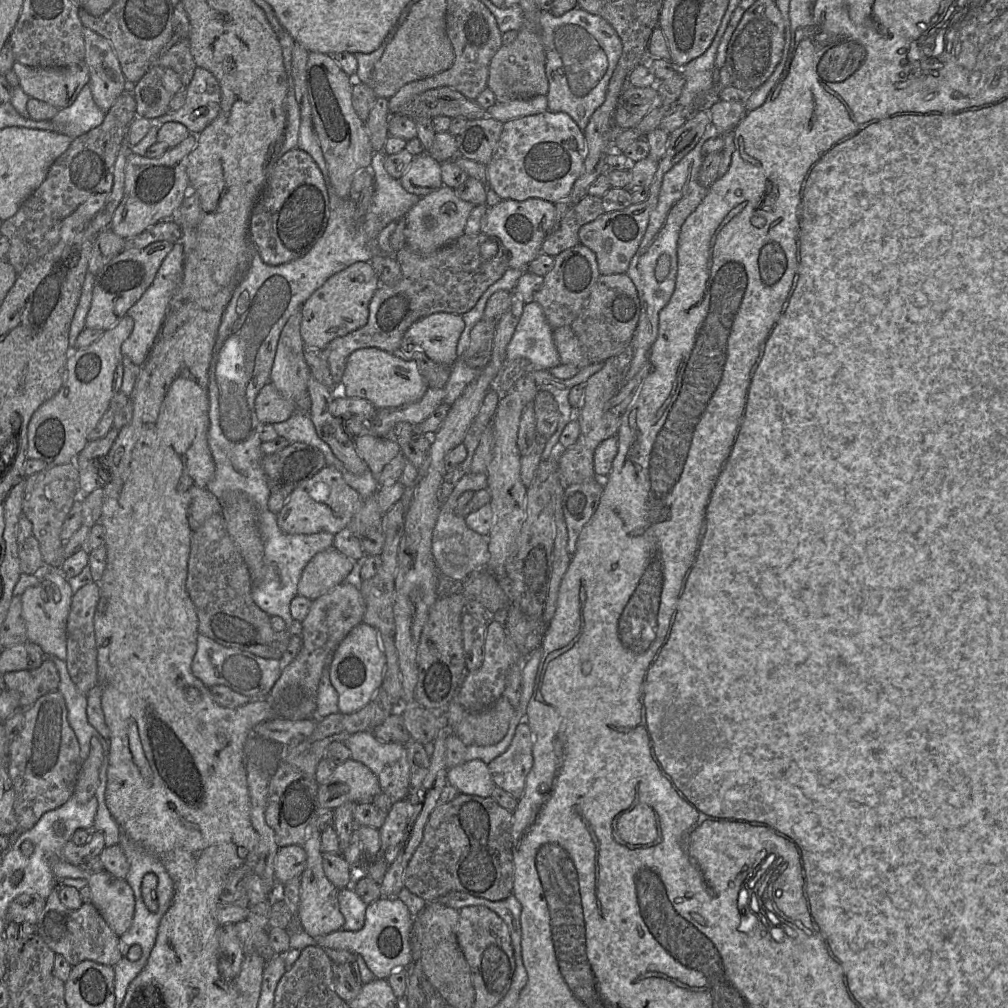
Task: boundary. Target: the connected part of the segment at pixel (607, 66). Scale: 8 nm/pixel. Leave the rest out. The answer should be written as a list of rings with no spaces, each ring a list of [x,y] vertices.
[[[579,6],[561,16],[540,12],[545,49],[548,110],[568,114],[584,131],[594,111],[604,102],[608,84],[622,53],[622,42],[602,17]]]

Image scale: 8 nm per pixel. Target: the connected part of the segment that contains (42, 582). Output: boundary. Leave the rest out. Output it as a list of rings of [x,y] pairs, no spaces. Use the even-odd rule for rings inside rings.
[[[44,564],[44,570],[39,574],[39,582],[27,588],[21,596],[22,616],[25,621],[28,640],[40,646],[46,656],[55,656],[65,662],[67,658],[67,621],[73,593],[68,579],[59,568],[49,568]]]

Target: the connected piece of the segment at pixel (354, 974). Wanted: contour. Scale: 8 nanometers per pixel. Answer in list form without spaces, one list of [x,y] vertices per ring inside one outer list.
[[[336,950],[330,960],[333,989],[349,1004],[357,996],[363,984],[356,956],[348,950]]]

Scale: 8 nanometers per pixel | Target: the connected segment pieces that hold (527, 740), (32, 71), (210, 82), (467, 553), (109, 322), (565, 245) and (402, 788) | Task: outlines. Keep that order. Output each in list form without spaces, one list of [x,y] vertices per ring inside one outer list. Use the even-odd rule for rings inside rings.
[[[521,722],[507,750],[487,764],[495,786],[516,800],[523,795],[526,777],[533,765],[533,734],[529,725]]]
[[[84,60],[60,68],[29,67],[15,62],[12,70],[18,76],[20,87],[30,98],[58,109],[72,105],[89,81]]]
[[[196,67],[186,89],[185,104],[175,112],[148,119],[151,126],[166,122],[179,122],[191,134],[199,135],[218,116],[221,106],[221,88],[217,79],[204,68]]]
[[[467,473],[454,487],[447,500],[441,504],[440,512],[434,528],[431,550],[440,574],[455,581],[463,581],[471,572],[486,569],[490,554],[488,550],[489,536],[482,535],[468,527],[465,517],[455,512],[459,497],[465,491],[477,492],[487,488],[487,476],[484,473]]]
[[[159,241],[143,249],[123,250],[96,274],[91,306],[85,328],[108,330],[127,316],[127,311],[141,298],[152,284],[156,274],[174,243]]]
[[[587,194],[573,205],[561,220],[554,222],[541,245],[541,252],[555,257],[562,251],[579,244],[580,227],[594,221],[603,213],[601,198]]]
[[[368,730],[350,735],[344,743],[351,751],[351,758],[365,764],[377,776],[381,792],[393,801],[407,799],[410,792],[410,765],[405,745],[383,742]]]

